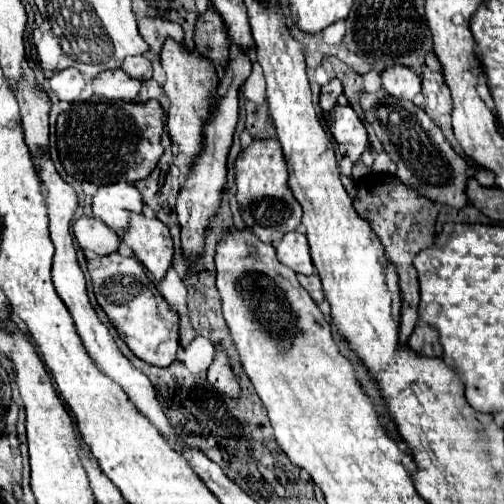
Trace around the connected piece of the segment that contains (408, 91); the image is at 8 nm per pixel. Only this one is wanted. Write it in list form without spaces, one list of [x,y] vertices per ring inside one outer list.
[[[393,67],[383,73],[383,87],[397,99],[409,99],[421,93],[421,77],[407,67]]]

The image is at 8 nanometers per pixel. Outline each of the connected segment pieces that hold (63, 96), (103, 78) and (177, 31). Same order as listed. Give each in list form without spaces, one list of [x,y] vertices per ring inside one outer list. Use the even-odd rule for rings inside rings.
[[[69,67],[69,69],[63,69],[63,71],[57,71],[53,73],[53,77],[49,79],[49,87],[51,91],[61,99],[61,101],[77,101],[83,87],[85,87],[85,79],[81,75],[79,69],[75,67]]]
[[[121,69],[103,71],[91,79],[93,93],[105,99],[127,99],[133,101],[141,89],[141,81],[129,77]]]
[[[139,17],[139,33],[149,45],[149,53],[159,59],[163,43],[167,39],[173,39],[175,43],[183,45],[183,29],[177,23],[169,23],[163,19],[145,19]]]

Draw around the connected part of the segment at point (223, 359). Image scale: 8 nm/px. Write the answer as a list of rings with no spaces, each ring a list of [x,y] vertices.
[[[217,347],[217,351],[215,351],[215,359],[213,359],[211,367],[209,367],[207,379],[209,379],[209,383],[211,383],[213,387],[217,387],[217,389],[219,389],[221,393],[225,393],[227,397],[239,399],[239,393],[241,393],[239,383],[237,383],[233,371],[231,371],[231,367],[229,367],[227,355],[225,355],[219,347]]]

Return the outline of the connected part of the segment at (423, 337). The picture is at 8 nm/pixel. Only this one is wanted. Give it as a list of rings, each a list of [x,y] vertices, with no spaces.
[[[417,325],[415,331],[409,337],[409,349],[421,357],[443,357],[441,345],[437,341],[437,333],[431,327],[425,325]]]

